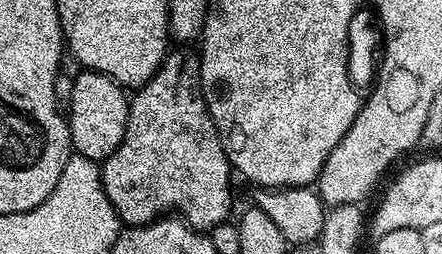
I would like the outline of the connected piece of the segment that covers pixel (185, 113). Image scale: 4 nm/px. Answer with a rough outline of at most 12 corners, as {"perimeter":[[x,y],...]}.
{"perimeter":[[167,54],[101,164],[126,227],[231,214],[202,60]]}

